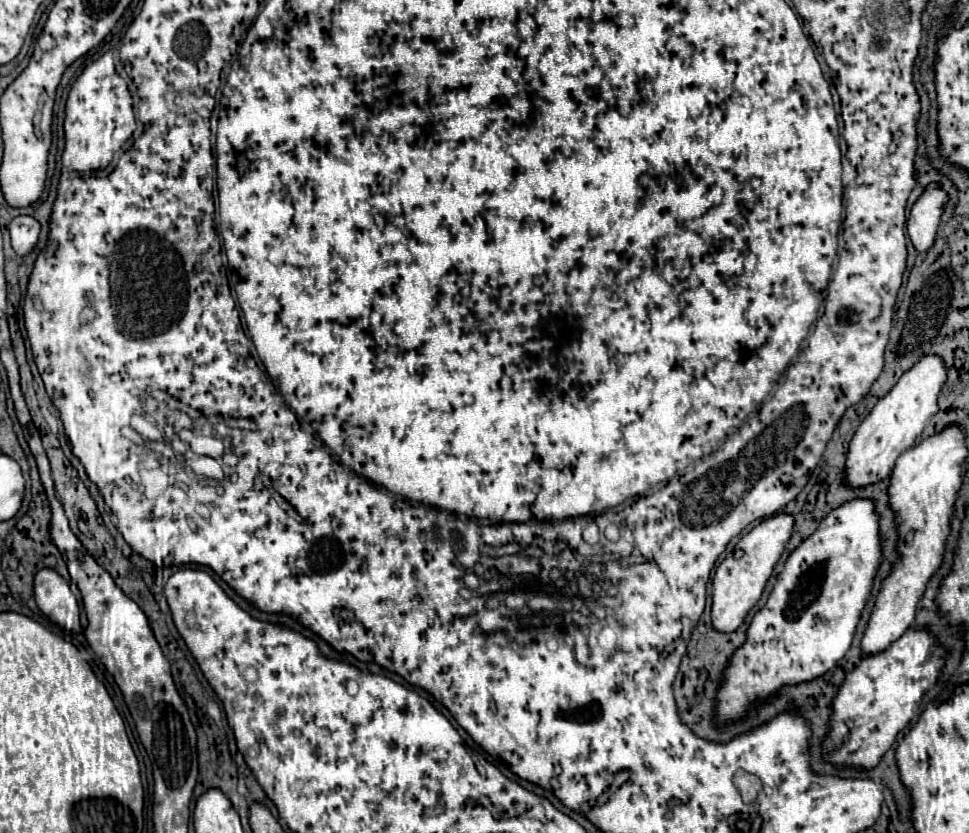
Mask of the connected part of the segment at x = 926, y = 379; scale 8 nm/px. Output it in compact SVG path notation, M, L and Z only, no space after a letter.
M927 354L913 368L909 368L899 382L875 404L869 416L857 428L847 456L847 478L855 486L867 486L887 478L901 452L913 446L923 432L925 422L939 410L939 392L947 382L947 366L941 356Z

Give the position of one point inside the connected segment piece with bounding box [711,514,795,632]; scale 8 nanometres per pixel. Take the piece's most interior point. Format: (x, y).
(739, 581)

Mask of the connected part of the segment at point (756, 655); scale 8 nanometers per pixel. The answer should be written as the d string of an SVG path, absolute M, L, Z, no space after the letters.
M849 500L823 518L815 534L787 558L767 604L753 616L747 642L731 658L717 698L723 722L743 718L755 702L773 696L783 684L799 684L825 674L845 656L881 562L879 514L873 500Z

